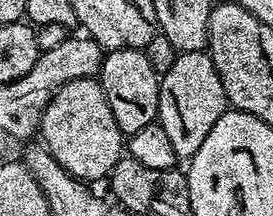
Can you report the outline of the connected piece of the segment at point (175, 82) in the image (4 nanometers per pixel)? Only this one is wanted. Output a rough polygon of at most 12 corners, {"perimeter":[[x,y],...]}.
{"perimeter":[[210,51],[160,75],[157,122],[176,157],[201,150],[228,108]]}

